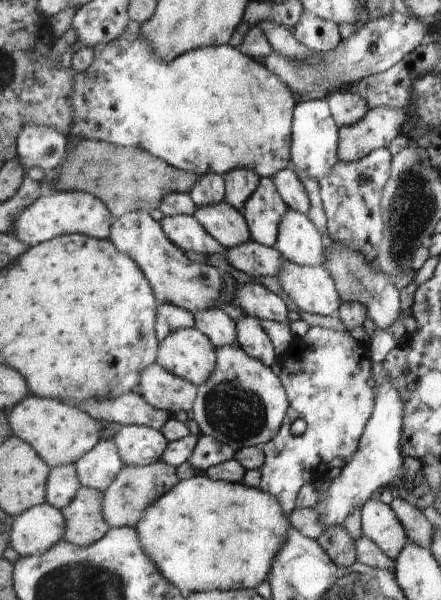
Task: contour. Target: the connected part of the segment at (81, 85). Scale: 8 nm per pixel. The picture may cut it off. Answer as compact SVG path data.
M139 32L130 43L121 37L99 45L95 55L94 62L88 67L93 77L74 76L71 135L140 147L173 167L196 173L199 177L211 173L223 177L229 170L245 168L262 178L290 167L293 107L296 107L293 95L275 72L238 48L229 44L207 46L164 62L155 57Z

